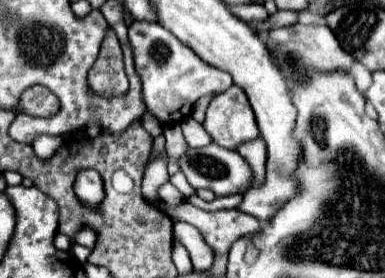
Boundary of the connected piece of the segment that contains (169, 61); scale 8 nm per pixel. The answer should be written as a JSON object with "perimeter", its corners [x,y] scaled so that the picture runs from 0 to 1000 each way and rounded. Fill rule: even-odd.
{"perimeter":[[[343,76],[332,97],[332,140],[348,191],[353,263],[369,291],[369,335],[384,406],[395,406],[416,442],[457,442],[468,414],[483,421],[494,399],[468,399],[488,371],[504,378],[530,342],[582,335],[603,306],[603,277],[587,255],[571,255],[540,227],[530,227],[499,176],[473,162],[436,104],[416,83]]]}

